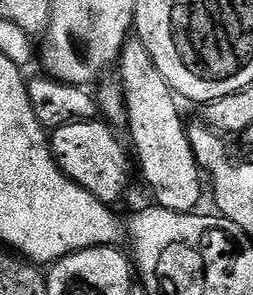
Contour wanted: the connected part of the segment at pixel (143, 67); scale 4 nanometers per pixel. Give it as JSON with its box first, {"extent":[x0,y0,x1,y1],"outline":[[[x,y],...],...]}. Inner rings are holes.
{"extent":[117,39,205,213],"outline":[[[129,39],[123,45],[117,62],[118,73],[117,81],[123,87],[123,98],[127,104],[125,129],[126,132],[131,132],[129,145],[133,150],[138,172],[139,169],[143,172],[143,177],[155,196],[154,204],[160,209],[178,213],[196,212],[200,208],[199,200],[203,197],[203,189],[205,193],[205,177],[193,155],[193,147],[187,134],[188,122],[183,121],[177,94],[171,90],[157,63],[153,63],[149,47],[145,47],[141,40]]]}

